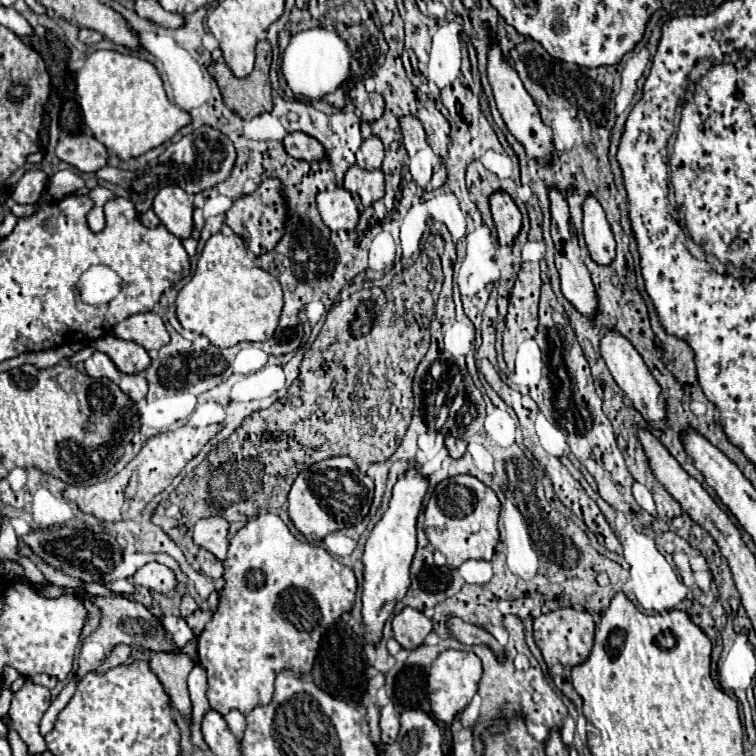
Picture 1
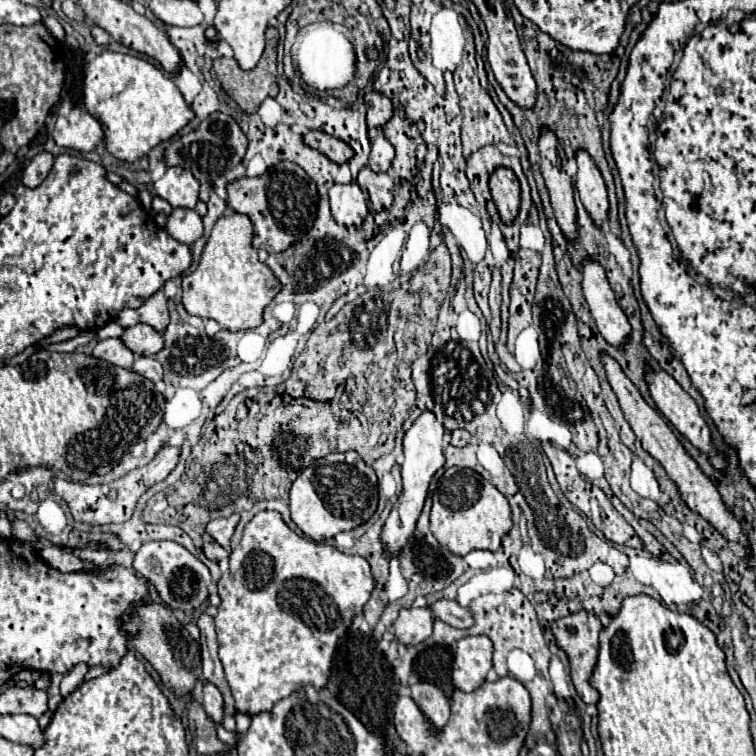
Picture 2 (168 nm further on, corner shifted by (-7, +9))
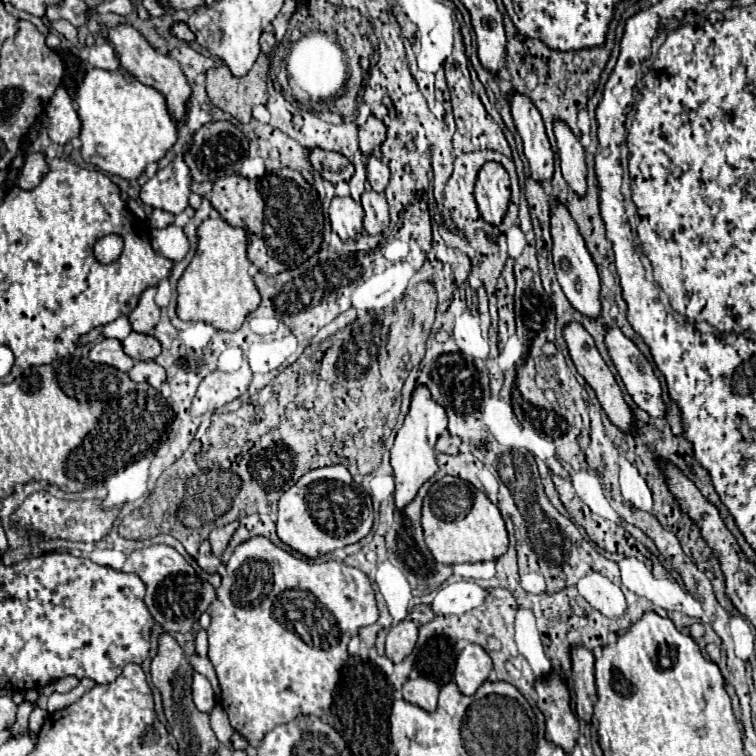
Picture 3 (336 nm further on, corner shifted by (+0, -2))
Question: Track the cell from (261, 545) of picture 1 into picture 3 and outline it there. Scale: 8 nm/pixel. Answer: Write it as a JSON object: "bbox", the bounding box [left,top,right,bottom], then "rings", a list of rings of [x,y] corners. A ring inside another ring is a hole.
{"bbox":[208,536,378,746],"rings":[[[264,536],[242,542],[230,556],[226,572],[228,578],[220,584],[216,590],[218,596],[210,604],[212,624],[208,626],[208,658],[216,670],[222,688],[222,708],[228,712],[232,728],[252,746],[258,746],[268,728],[286,724],[300,714],[326,718],[340,668],[348,660],[348,640],[358,634],[362,626],[378,620],[374,590],[368,576],[344,562],[308,562],[296,558]],[[296,628],[306,632],[304,638]]]}

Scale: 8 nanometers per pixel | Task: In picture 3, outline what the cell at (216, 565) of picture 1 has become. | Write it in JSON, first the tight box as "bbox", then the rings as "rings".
{"bbox":[196,542,220,574],"rings":[[[202,542],[202,544],[200,544],[200,554],[198,554],[196,562],[198,562],[198,566],[200,566],[202,570],[206,570],[206,572],[210,572],[210,574],[214,574],[216,568],[218,568],[218,564],[220,564],[220,560],[212,554],[208,542]]]}

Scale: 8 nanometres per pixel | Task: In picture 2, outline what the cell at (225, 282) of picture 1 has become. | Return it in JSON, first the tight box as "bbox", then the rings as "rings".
{"bbox":[183,213,281,331],"rings":[[[231,213],[215,221],[199,267],[189,277],[183,277],[183,305],[187,313],[201,319],[215,319],[229,331],[245,331],[261,323],[261,313],[281,291],[281,283],[271,269],[257,259],[251,239],[253,223],[247,215]]]}

